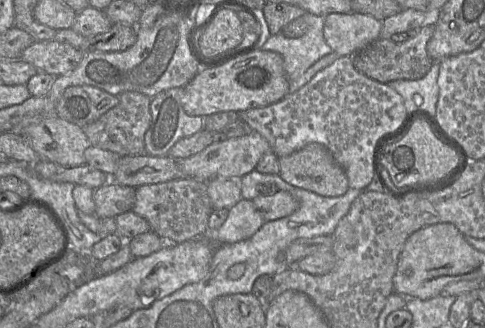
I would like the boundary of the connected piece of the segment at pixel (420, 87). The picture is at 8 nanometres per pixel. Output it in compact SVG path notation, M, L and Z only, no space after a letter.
M434 61L428 73L419 80L395 80L384 83L402 96L406 115L417 110L426 111L432 116L436 115L439 68L439 61Z

